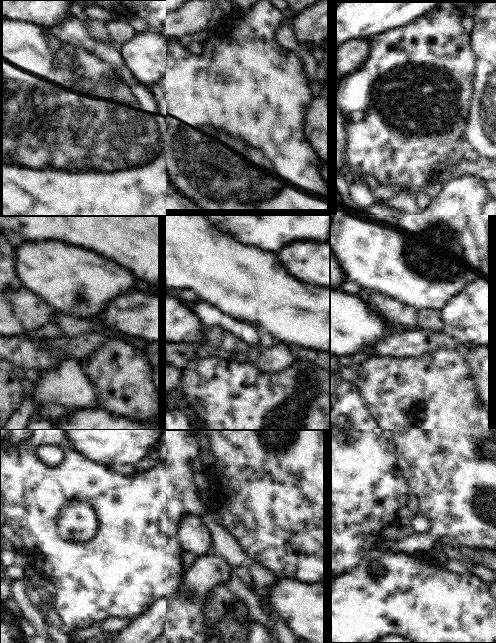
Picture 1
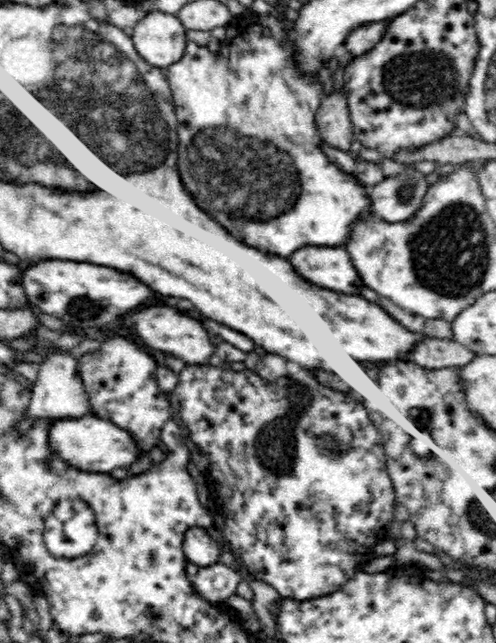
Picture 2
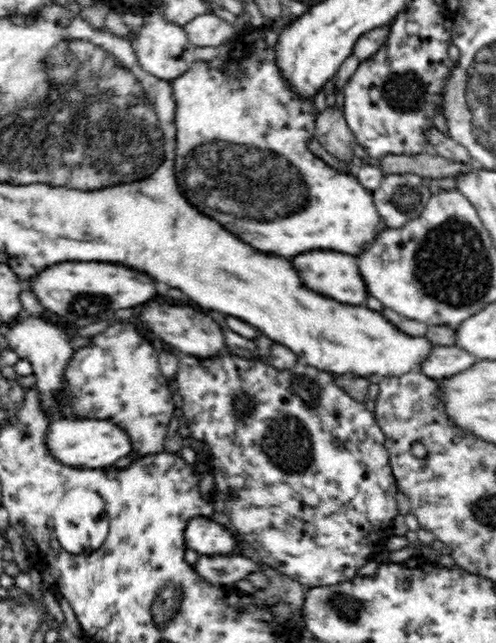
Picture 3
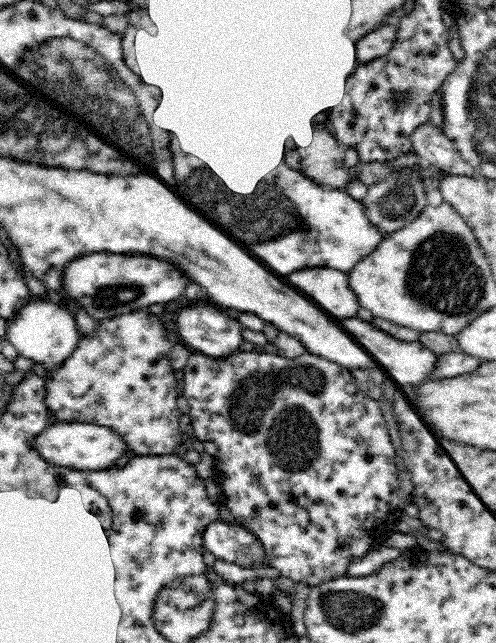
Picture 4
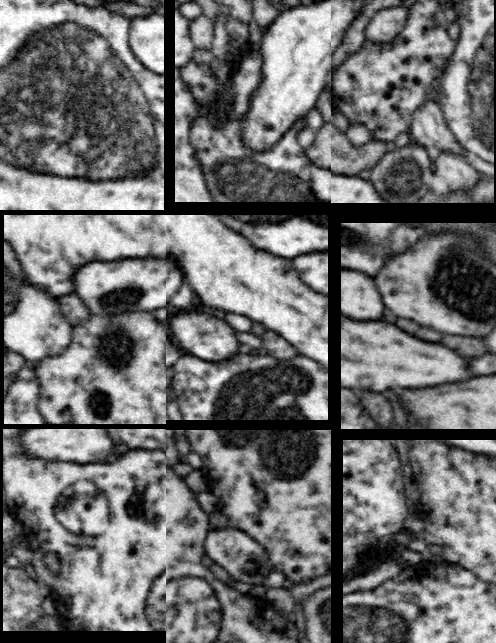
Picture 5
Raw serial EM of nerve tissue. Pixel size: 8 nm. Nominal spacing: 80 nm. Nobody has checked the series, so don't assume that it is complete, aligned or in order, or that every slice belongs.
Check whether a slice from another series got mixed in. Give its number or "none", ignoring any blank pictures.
none

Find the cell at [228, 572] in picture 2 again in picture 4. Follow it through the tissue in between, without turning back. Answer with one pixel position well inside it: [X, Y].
[231, 573]

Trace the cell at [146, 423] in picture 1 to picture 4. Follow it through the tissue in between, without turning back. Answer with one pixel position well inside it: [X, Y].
[82, 447]

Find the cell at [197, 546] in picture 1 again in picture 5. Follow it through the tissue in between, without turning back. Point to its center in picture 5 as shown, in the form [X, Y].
[242, 556]

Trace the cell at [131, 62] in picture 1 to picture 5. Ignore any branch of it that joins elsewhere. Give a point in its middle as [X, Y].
[155, 39]

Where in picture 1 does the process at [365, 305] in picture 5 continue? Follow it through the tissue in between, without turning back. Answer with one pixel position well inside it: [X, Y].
[320, 263]

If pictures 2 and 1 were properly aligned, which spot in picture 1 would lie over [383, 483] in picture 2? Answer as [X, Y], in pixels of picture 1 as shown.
[392, 470]

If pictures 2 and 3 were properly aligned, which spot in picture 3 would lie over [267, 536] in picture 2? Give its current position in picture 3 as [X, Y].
[280, 523]

